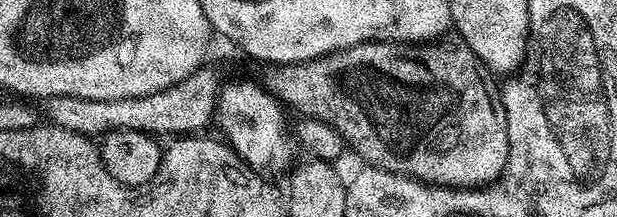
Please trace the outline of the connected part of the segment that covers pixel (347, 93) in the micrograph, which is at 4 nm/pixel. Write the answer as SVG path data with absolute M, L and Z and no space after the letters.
M364 41L358 45L352 45L346 49L340 49L334 53L328 53L322 57L316 57L310 61L299 63L287 63L286 65L269 65L266 68L263 85L282 106L294 109L301 113L302 118L314 117L316 121L322 121L330 125L337 132L342 142L349 145L362 157L366 166L375 169L385 169L388 173L398 173L404 177L414 177L416 181L423 181L427 185L443 185L447 189L475 189L493 184L501 172L505 170L505 164L509 158L509 136L507 135L507 115L501 102L499 85L494 74L463 43L457 45L437 45L441 43L402 43L399 41Z

